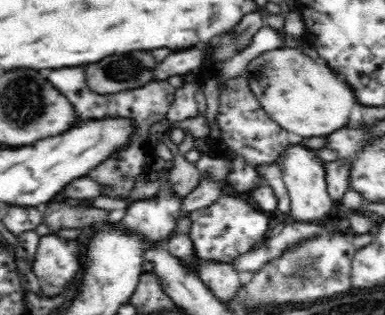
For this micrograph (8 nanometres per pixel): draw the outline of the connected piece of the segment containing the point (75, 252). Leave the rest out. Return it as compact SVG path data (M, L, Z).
M57 233L41 236L32 269L39 281L40 295L65 295L68 285L77 282L81 271L79 244Z

